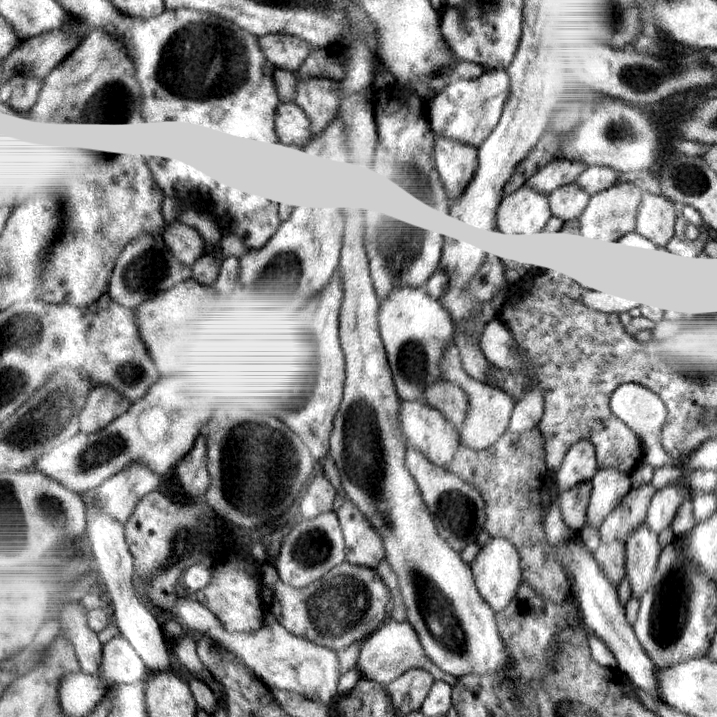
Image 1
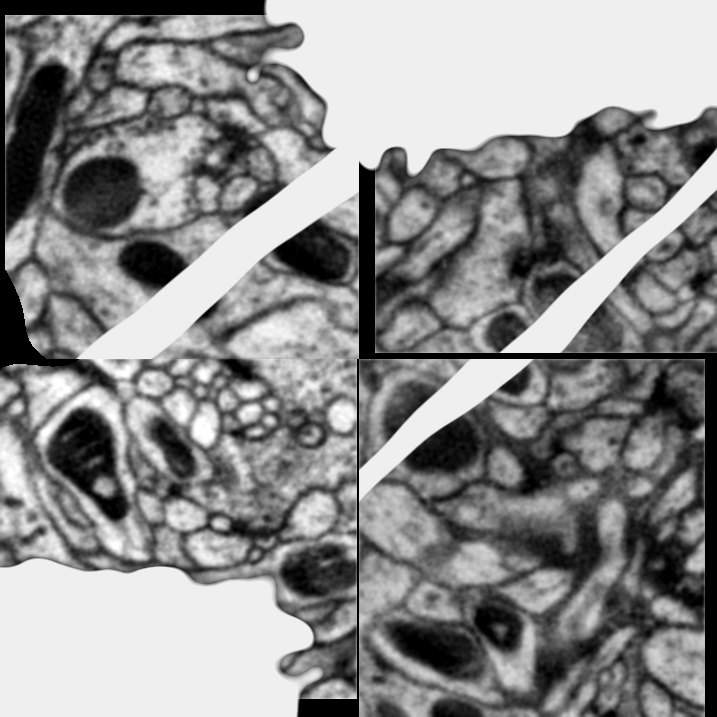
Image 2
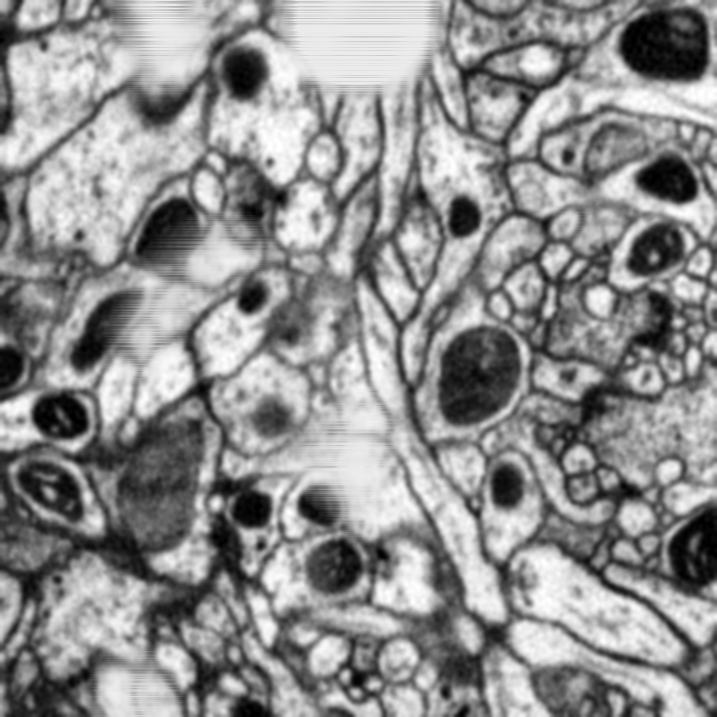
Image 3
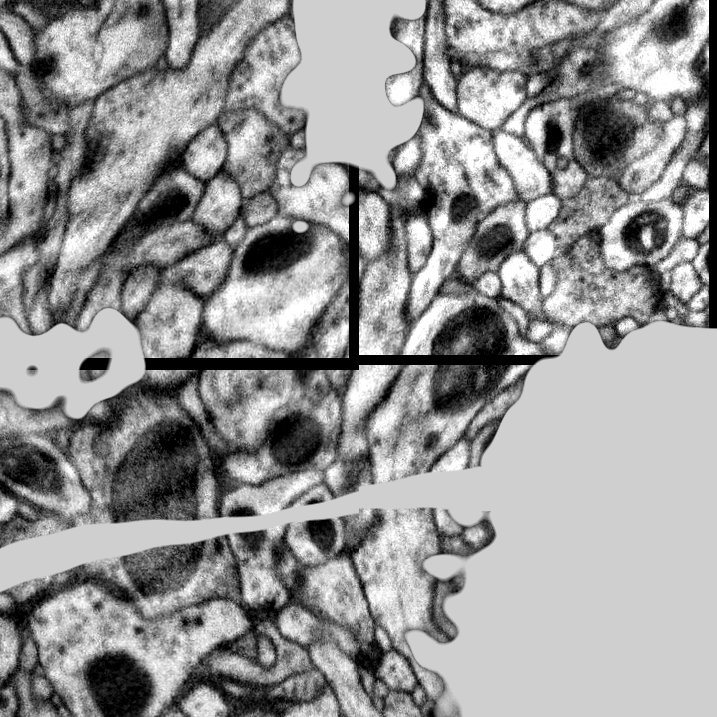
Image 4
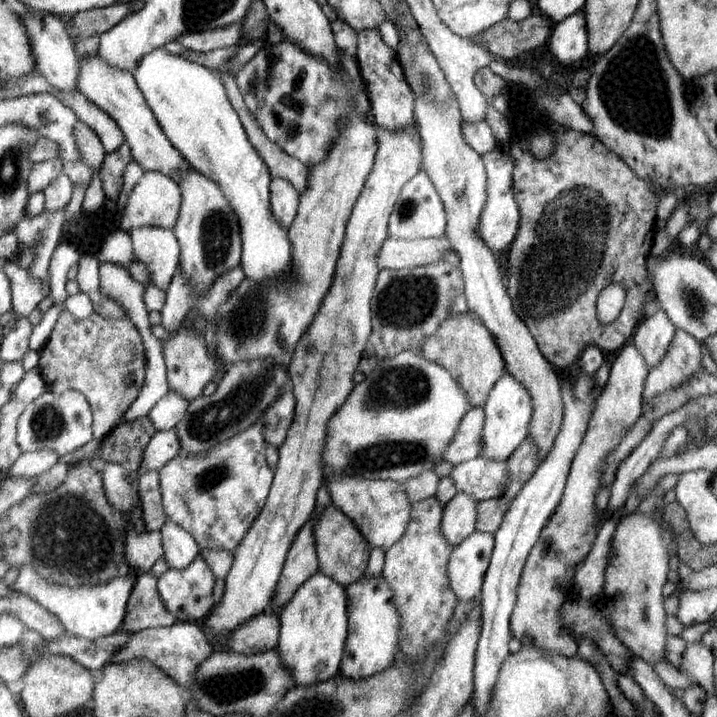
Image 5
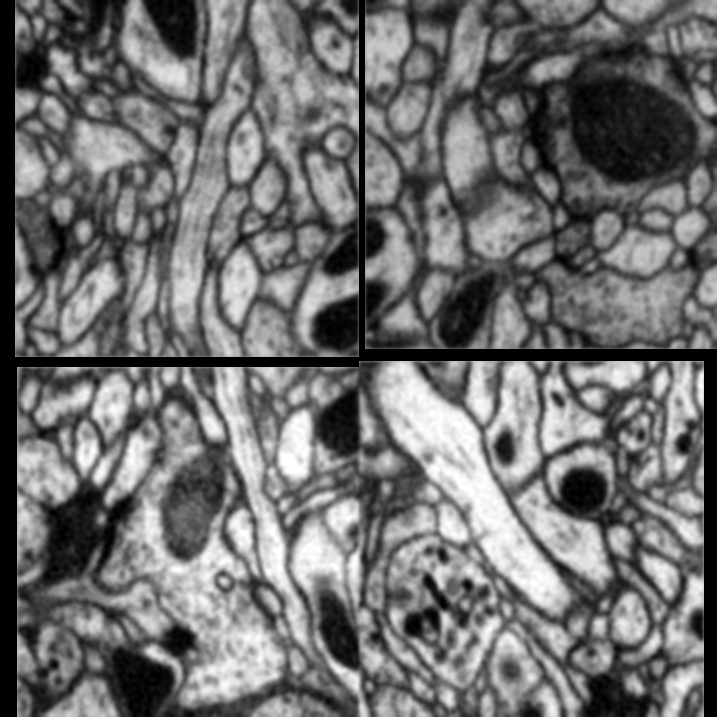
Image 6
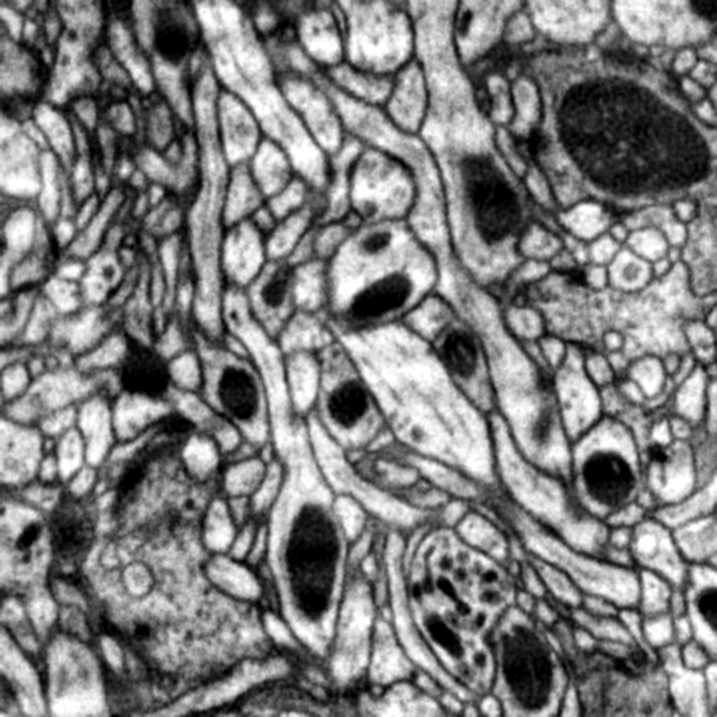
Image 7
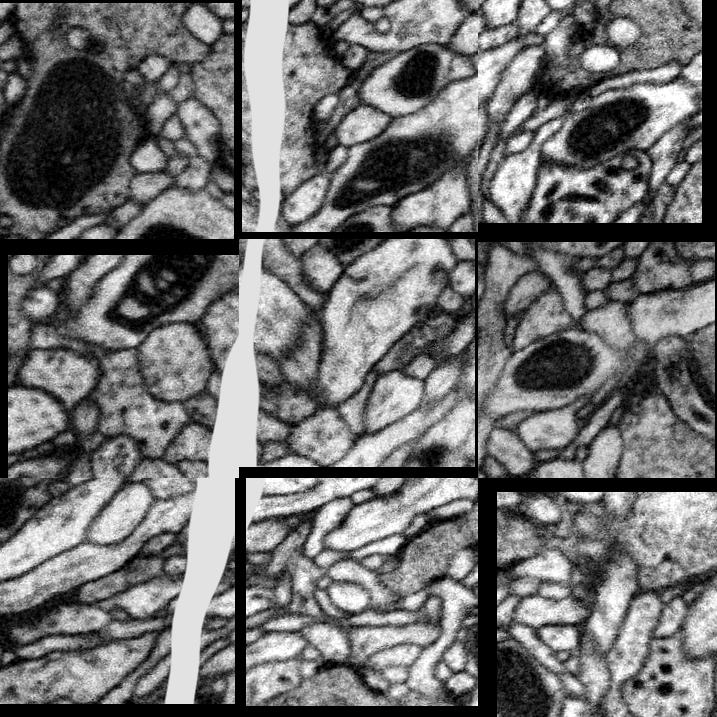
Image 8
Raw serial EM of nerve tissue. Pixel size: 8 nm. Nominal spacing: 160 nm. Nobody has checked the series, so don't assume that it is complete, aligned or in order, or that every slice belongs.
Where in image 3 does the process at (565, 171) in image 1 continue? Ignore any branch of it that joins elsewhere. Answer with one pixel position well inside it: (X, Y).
(519, 239)

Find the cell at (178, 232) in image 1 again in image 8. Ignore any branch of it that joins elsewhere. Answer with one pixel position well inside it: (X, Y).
(125, 511)

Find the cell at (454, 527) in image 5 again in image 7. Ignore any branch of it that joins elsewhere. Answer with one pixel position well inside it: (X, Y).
(270, 170)

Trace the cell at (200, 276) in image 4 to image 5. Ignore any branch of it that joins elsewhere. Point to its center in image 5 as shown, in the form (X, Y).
(465, 443)

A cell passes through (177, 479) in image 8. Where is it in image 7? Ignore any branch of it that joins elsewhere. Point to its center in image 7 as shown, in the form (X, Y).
(242, 197)

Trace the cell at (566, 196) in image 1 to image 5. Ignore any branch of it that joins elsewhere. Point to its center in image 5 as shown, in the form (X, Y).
(166, 412)

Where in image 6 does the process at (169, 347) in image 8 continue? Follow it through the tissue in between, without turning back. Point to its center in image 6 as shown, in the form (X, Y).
(375, 178)

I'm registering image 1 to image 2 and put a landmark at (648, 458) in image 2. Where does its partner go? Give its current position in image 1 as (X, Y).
(204, 655)

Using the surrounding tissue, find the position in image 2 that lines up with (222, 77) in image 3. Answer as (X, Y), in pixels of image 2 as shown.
(115, 207)

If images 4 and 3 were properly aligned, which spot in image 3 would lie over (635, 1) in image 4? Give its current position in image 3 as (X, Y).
(644, 9)

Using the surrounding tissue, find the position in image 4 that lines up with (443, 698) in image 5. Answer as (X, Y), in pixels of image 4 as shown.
(222, 7)

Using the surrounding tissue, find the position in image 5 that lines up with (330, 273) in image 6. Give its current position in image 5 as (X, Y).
(389, 447)

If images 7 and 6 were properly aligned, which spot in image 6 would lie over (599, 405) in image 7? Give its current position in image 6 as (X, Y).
(586, 407)

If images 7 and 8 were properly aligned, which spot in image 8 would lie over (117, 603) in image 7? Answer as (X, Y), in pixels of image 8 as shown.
(683, 560)

